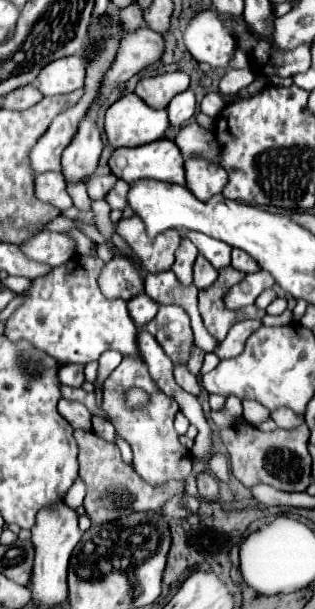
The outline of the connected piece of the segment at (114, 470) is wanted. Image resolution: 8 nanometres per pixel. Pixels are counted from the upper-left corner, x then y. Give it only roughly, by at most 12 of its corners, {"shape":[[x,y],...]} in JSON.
{"shape":[[75,431],[93,525],[159,511],[181,481],[149,485],[117,445]]}

